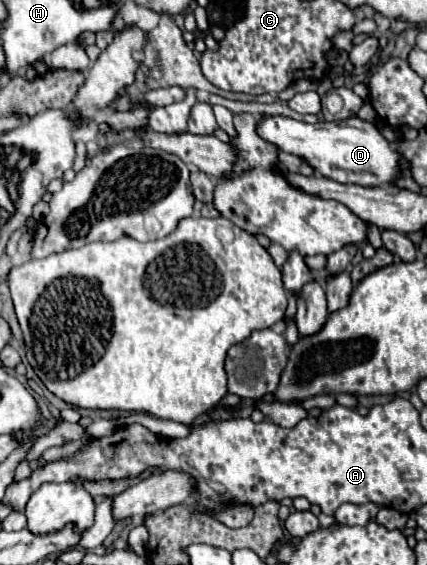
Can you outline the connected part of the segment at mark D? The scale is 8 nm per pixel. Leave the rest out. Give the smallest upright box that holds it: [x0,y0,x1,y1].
[257,115,405,187]

